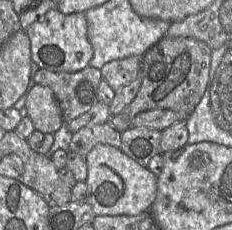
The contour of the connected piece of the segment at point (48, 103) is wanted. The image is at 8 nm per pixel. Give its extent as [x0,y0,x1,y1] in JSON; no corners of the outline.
[23,84,64,134]

